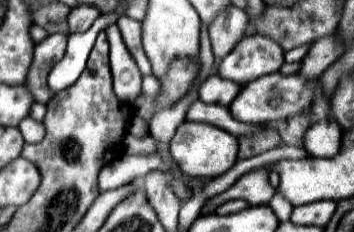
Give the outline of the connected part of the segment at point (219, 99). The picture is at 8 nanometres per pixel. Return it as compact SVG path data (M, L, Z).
M210 75L200 85L200 99L204 103L218 103L218 105L230 105L236 95L240 93L242 85L236 85L236 81L222 79L218 75Z

